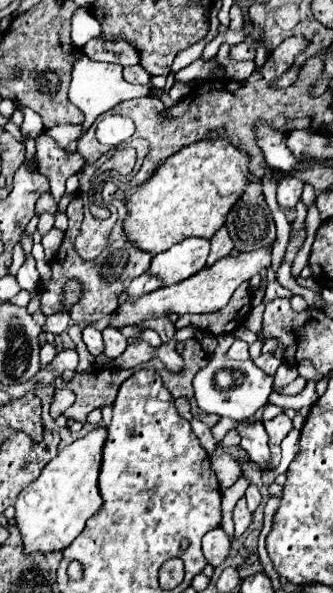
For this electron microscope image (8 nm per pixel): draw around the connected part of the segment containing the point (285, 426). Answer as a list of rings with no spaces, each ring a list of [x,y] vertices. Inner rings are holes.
[[[281,413],[281,415],[277,415],[277,417],[271,419],[271,421],[263,421],[263,425],[265,425],[267,433],[269,433],[271,467],[277,469],[277,465],[279,465],[279,461],[281,461],[281,441],[287,437],[287,433],[289,433],[291,427],[293,427],[293,423],[291,423],[291,419],[289,419],[285,413]]]

